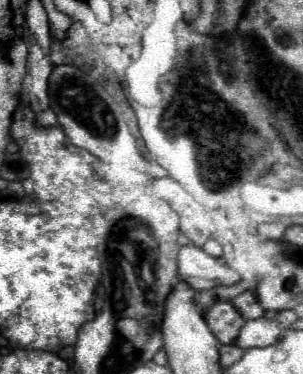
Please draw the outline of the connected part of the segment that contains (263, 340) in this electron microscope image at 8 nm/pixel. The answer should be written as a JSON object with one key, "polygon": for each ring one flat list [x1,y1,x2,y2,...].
{"polygon":[[256,318,256,320,248,320,242,328,240,334,236,336,236,346,248,350,248,348,256,348,256,346,270,346,274,344,280,336,284,334,282,326,270,318]]}

